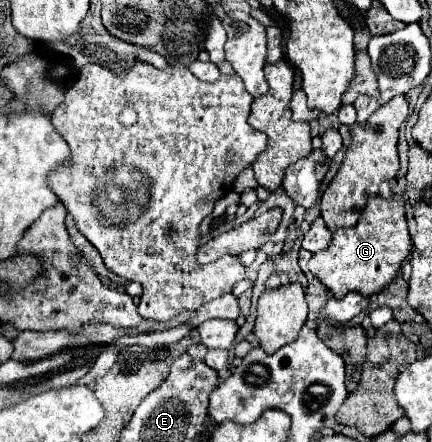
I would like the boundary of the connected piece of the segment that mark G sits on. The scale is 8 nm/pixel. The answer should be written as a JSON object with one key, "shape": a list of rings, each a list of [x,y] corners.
{"shape":[[[369,196],[357,224],[353,228],[337,228],[331,244],[313,254],[309,260],[309,270],[333,292],[335,298],[343,298],[347,292],[373,296],[395,278],[395,274],[401,270],[399,264],[411,254],[411,248],[413,242],[407,230],[403,196]]]}

